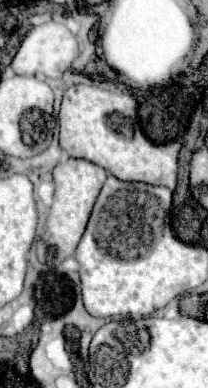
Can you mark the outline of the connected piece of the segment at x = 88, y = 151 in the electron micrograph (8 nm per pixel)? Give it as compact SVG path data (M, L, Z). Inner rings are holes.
M77 84L63 94L59 110L59 144L71 158L89 160L123 182L145 182L175 190L179 142L153 144L137 126L137 100L129 90L109 92L105 88Z

